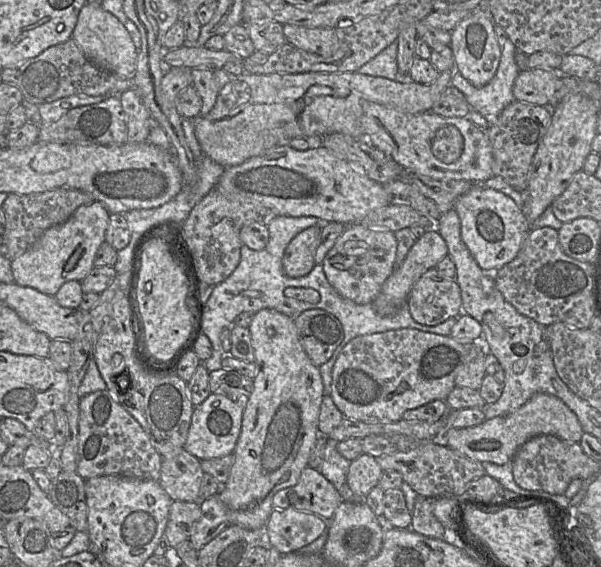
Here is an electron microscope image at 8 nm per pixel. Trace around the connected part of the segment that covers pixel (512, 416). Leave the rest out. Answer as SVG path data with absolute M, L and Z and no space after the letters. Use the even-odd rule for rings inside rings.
M539 392L513 412L486 419L472 427L448 428L431 441L445 445L472 460L503 465L511 461L517 450L534 436L553 435L579 443L584 433L576 414L561 399Z

